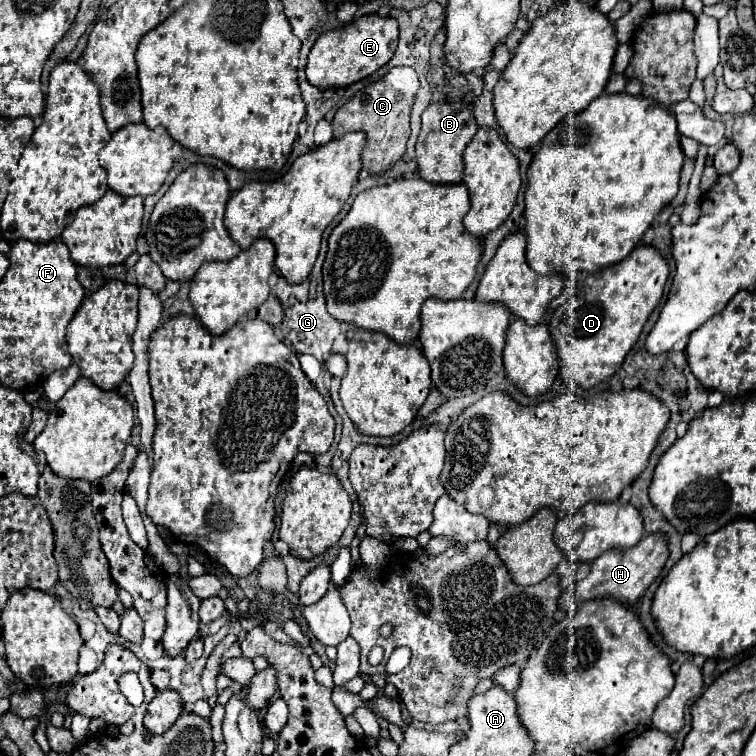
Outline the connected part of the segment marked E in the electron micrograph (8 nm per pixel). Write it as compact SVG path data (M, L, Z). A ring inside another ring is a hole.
M376 14L362 16L354 20L348 28L326 32L316 40L312 52L308 54L306 76L308 82L316 88L346 88L354 82L360 82L382 68L398 46L398 22L394 18L380 18Z

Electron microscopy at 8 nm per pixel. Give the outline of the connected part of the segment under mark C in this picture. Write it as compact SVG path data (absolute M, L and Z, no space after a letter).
M392 68L388 76L356 92L334 116L334 138L342 138L348 132L366 132L366 144L362 154L362 166L370 174L386 174L404 154L410 138L410 104L418 90L418 76L412 68Z

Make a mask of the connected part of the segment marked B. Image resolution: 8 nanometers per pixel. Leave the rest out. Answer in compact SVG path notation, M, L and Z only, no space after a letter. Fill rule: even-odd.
M464 102L432 104L422 114L422 130L416 142L418 176L432 184L458 184L462 182L462 152L478 132L472 110Z

